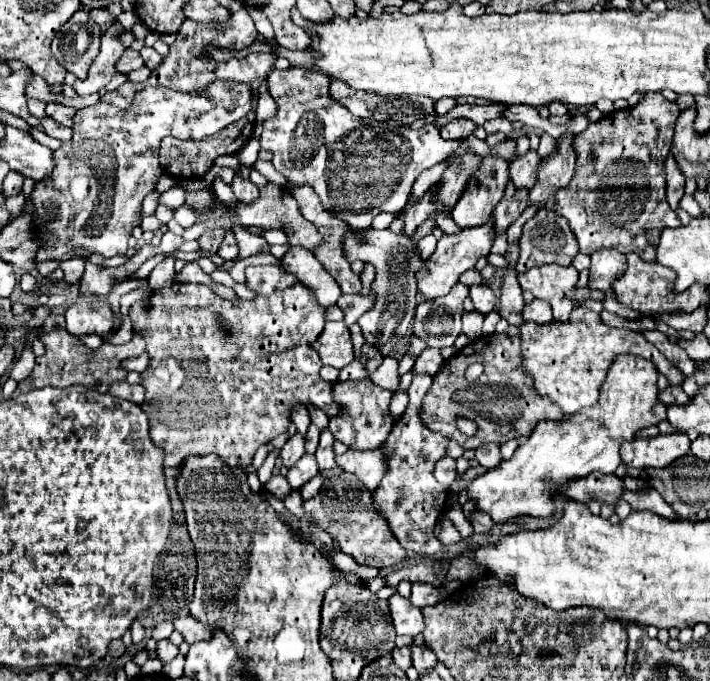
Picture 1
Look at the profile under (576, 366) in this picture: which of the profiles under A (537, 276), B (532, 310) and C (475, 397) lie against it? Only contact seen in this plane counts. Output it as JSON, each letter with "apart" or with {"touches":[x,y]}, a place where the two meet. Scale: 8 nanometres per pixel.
{"A":{"touches":[568,318]},"B":{"touches":[537,323]},"C":{"touches":[533,380]}}

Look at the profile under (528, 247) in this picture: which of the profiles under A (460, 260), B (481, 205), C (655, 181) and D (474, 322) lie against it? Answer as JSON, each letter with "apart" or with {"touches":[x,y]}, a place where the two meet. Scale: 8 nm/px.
{"A":"apart","B":"apart","C":{"touches":[567,224]},"D":"apart"}

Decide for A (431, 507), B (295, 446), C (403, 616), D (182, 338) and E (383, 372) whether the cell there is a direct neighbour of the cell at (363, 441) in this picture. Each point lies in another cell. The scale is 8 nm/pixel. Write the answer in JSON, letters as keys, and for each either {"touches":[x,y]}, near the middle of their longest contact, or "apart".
{"A":{"touches":[389,433]},"B":"apart","C":"apart","D":{"touches":[337,402]},"E":{"touches":[380,386]}}

